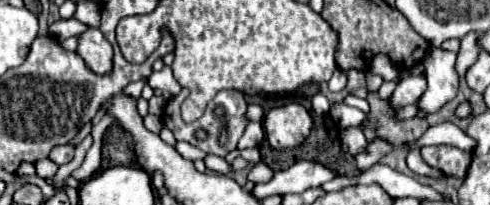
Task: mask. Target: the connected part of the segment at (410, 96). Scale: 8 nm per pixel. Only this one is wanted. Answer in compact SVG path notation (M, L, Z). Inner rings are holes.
M409 75L407 79L403 79L397 89L393 91L393 95L389 97L389 107L393 111L405 107L405 105L411 105L411 103L417 103L419 97L423 95L427 87L427 81L425 81L425 75Z

